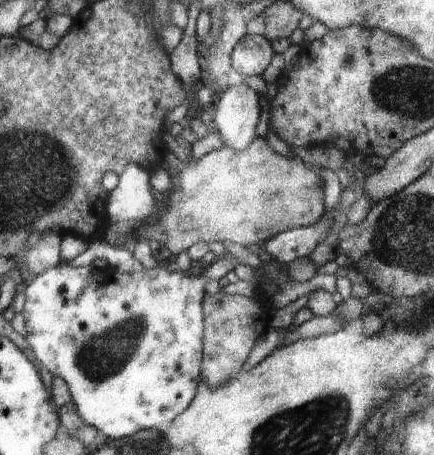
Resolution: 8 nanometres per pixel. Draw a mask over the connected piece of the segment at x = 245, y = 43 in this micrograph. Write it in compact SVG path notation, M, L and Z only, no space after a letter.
M246 34L232 50L232 67L244 78L261 75L274 57L270 39L259 34Z

